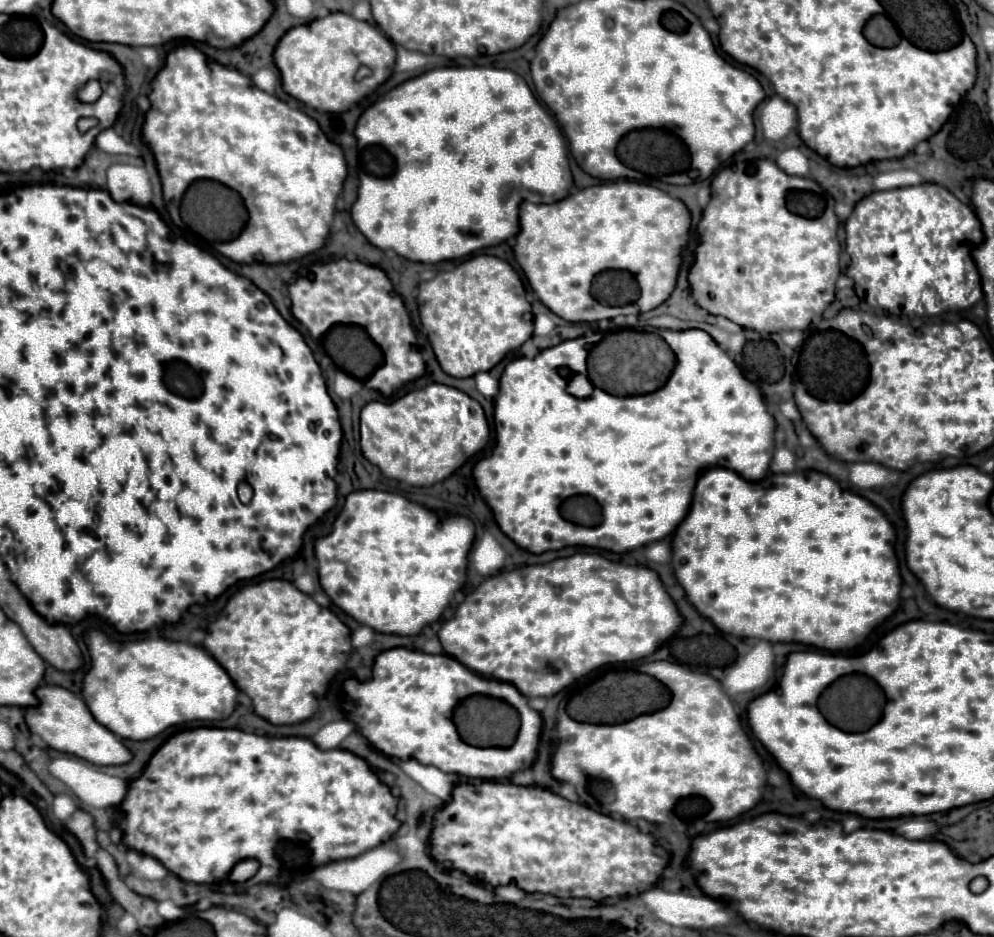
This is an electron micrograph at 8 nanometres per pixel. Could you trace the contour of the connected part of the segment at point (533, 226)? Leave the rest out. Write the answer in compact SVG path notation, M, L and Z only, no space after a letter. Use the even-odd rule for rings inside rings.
M611 181L611 183L601 183L601 185L593 185L593 187L587 187L587 189L581 189L577 193L573 193L571 197L565 197L557 203L549 203L549 205L535 205L535 203L521 203L521 211L519 211L519 219L521 219L521 231L517 235L517 243L513 247L513 253L521 265L521 269L525 271L533 291L537 293L537 297L541 299L543 305L547 305L553 313L557 313L559 317L563 317L565 321L571 321L571 323L579 323L579 321L601 321L601 319L613 319L617 315L629 315L629 313L645 313L645 311L651 311L655 307L659 307L663 301L669 299L669 295L673 293L675 289L675 283L677 283L677 275L679 275L679 269L681 269L681 255L683 255L683 249L687 247L687 241L689 241L689 229L691 229L691 213L687 209L687 205L671 195L667 195L665 191L653 187L653 185L645 185L645 183L637 183L637 181ZM603 269L625 269L625 271L631 271L639 283L639 289L641 289L641 297L627 305L627 307L603 307L603 305L625 305L625 271L603 271Z

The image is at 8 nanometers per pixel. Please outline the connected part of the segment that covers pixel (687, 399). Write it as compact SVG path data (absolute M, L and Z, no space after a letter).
M701 329L661 331L661 337L669 343L669 347L673 347L673 353L677 355L677 371L673 371L673 375L669 377L669 383L665 387L661 387L661 391L653 391L649 395L635 395L635 397L615 397L615 395L609 395L609 393L595 388L595 393L591 397L577 399L571 393L567 393L567 383L565 383L565 377L559 373L559 369L567 369L569 373L585 371L589 349L593 343L599 343L601 337L603 337L601 333L595 333L595 335L591 333L591 335L583 335L577 339L563 341L555 347L549 347L549 349L541 351L535 359L519 357L519 359L511 361L501 375L501 391L495 397L497 445L489 457L481 459L475 465L473 477L477 481L481 495L493 509L495 521L499 523L501 531L507 537L511 537L519 547L523 547L531 553L557 551L557 549L563 549L569 545L585 545L585 547L617 551L617 553L645 547L653 541L661 541L661 539L669 537L671 533L675 533L677 525L685 519L685 515L689 511L695 483L703 471L707 471L711 467L725 467L725 469L739 473L747 481L761 481L761 477L765 477L769 473L769 463L771 463L773 449L775 449L775 443L773 443L775 419L767 413L761 389L755 383L751 383L749 379L745 379L745 375L735 365L735 361L713 341L713 337L709 333L705 333Z

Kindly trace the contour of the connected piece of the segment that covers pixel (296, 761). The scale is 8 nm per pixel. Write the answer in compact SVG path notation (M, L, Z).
M199 727L199 729L184 729L181 733L173 735L171 739L165 741L165 745L151 757L147 769L143 771L143 775L135 781L129 783L129 791L127 797L121 803L121 811L125 813L125 819L121 823L121 829L125 831L125 845L131 849L137 849L145 855L151 855L155 859L159 859L171 873L175 873L177 877L185 879L185 881L195 881L195 883L215 883L225 879L231 869L243 861L243 859L257 859L261 863L261 869L257 871L257 875L253 877L253 885L259 883L277 883L277 885L287 885L289 879L285 879L285 875L281 873L281 863L277 863L277 857L273 855L273 847L277 845L277 839L297 839L297 837L305 837L307 835L307 847L312 853L312 865L327 865L331 861L341 861L341 859L353 859L385 841L389 841L397 829L399 829L399 819L397 815L397 805L399 799L391 793L391 789L381 783L381 779L377 777L377 773L369 767L369 763L361 757L357 757L351 751L345 749L329 749L329 751L321 751L311 739L305 737L261 737L255 733L245 733L239 729L215 729L215 727Z

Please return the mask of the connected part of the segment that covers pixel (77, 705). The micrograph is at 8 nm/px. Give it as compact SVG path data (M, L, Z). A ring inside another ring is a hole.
M41 685L35 693L39 697L39 705L27 709L25 721L31 733L39 735L51 749L81 757L93 765L125 765L133 759L133 753L123 745L123 741L95 721L87 703L79 695L53 685Z

